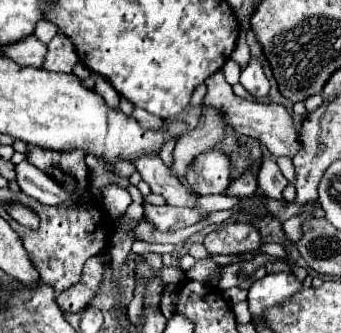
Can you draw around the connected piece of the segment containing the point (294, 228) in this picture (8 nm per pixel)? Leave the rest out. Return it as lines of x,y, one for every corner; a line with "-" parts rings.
302,214
302,216
290,218
290,220
286,220
286,222
282,224
282,228
284,228
286,236
290,238
290,242
296,242
296,240
300,238
300,226
302,226
302,222
304,222
306,218
310,218
310,216
312,216
312,214

